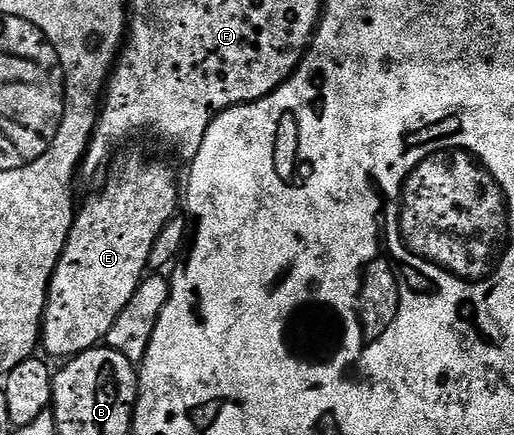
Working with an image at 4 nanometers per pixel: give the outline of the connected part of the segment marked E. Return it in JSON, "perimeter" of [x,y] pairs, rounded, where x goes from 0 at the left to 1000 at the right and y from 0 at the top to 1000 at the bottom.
{"perimeter":[[[257,359],[235,382],[228,405],[204,418],[195,451],[179,451],[165,469],[154,471],[148,508],[93,651],[93,692],[82,738],[82,800],[101,818],[138,823],[189,798],[208,775],[214,749],[222,749],[230,722],[237,722],[245,694],[253,694],[253,685],[261,685],[261,667],[268,667],[288,616],[292,575],[300,575],[300,556],[307,556],[315,520],[346,494],[352,469],[354,432],[342,425],[342,405],[331,379],[311,368]]]}

